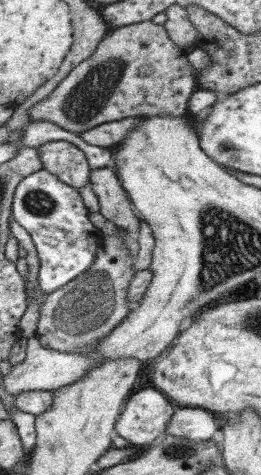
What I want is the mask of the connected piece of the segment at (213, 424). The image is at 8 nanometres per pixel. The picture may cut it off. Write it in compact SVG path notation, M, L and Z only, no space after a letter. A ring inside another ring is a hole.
M178 407L165 428L164 435L171 434L176 438L189 440L208 440L216 430L220 429L221 421L208 410L193 407Z

